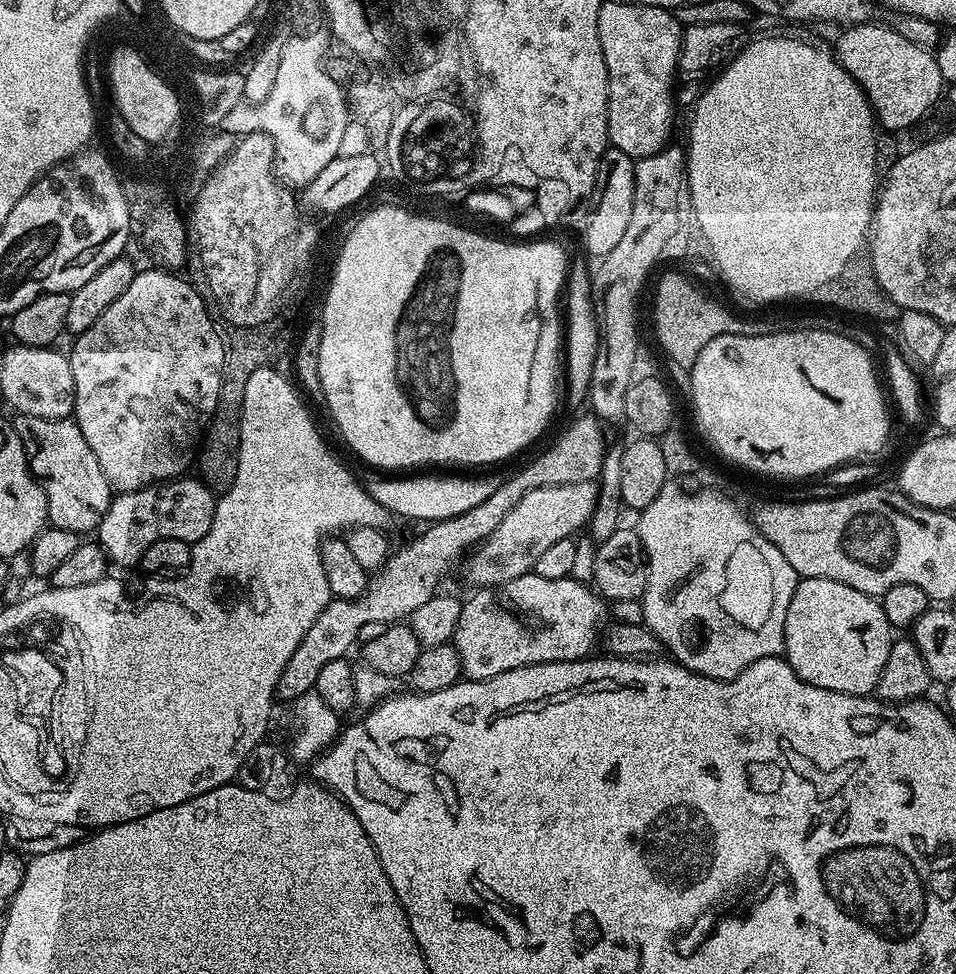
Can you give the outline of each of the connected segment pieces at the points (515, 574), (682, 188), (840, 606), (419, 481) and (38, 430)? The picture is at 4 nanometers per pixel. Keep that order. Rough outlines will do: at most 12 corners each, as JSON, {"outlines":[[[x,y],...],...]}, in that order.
{"outlines":[[[596,480],[522,494],[471,553],[473,589],[535,569],[596,509]],[[688,157],[636,161],[634,210],[591,273],[597,357],[587,403],[621,423],[636,303],[679,234]],[[805,576],[783,655],[810,686],[872,696],[894,652],[877,597]],[[505,475],[376,478],[391,515],[435,522],[472,510]],[[16,414],[48,524],[95,533],[114,489],[75,419]]]}

